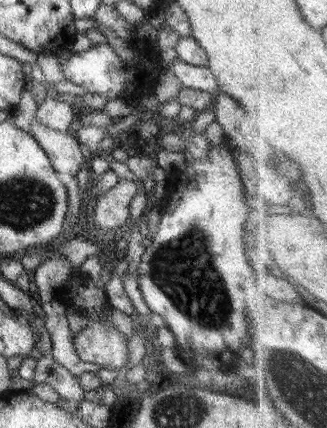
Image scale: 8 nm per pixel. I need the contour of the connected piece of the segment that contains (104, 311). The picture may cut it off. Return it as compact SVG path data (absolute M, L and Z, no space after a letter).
M105 262L104 266L102 266L100 280L93 281L88 276L79 274L75 277L68 277L68 281L64 282L55 292L61 302L65 303L64 305L67 309L80 313L87 320L86 327L81 329L73 338L78 357L82 361L94 363L98 367L118 371L126 366L128 361L128 338L118 332L112 324L110 313L112 305L108 301L104 288L105 283L111 277L112 270L113 268L110 267L110 264Z

